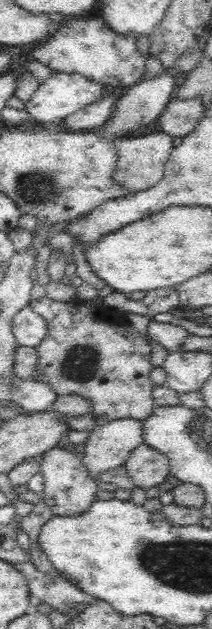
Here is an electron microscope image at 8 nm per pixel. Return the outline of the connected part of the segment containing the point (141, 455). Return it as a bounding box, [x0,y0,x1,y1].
[124,444,170,489]

